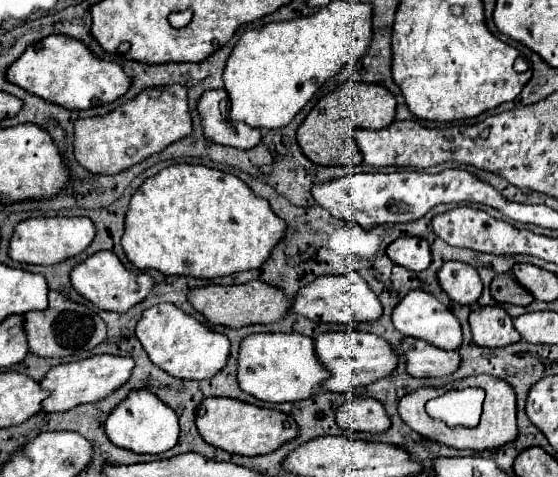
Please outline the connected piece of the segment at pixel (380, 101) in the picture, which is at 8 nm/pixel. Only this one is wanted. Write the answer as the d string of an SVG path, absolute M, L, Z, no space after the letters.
M352 83L342 85L324 95L298 127L298 145L302 153L316 165L358 165L362 153L352 137L354 129L382 129L394 121L396 99L382 85Z

